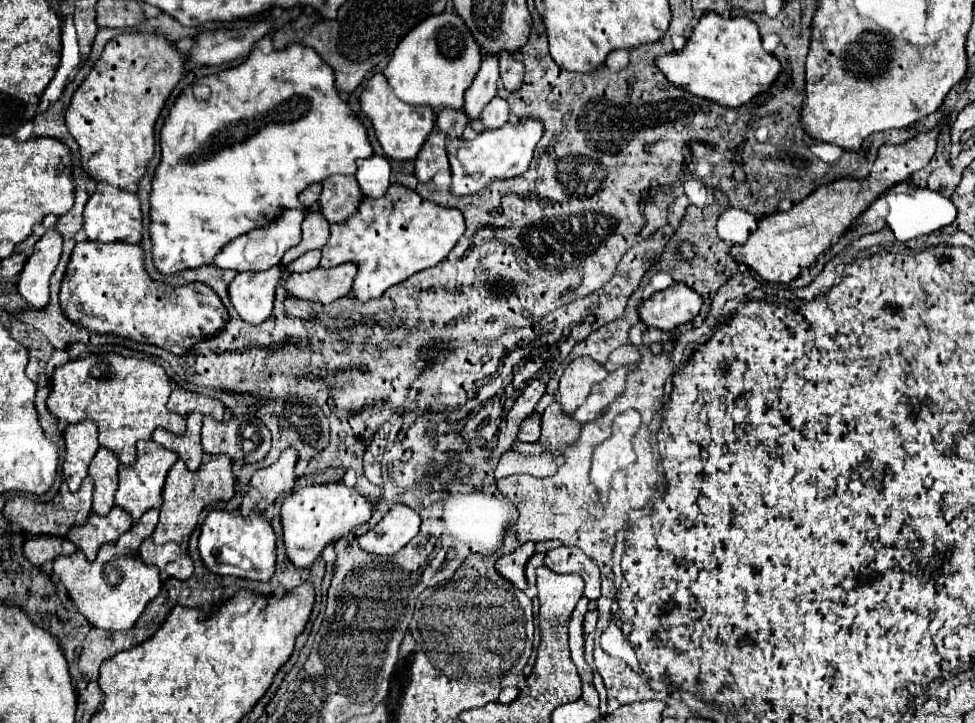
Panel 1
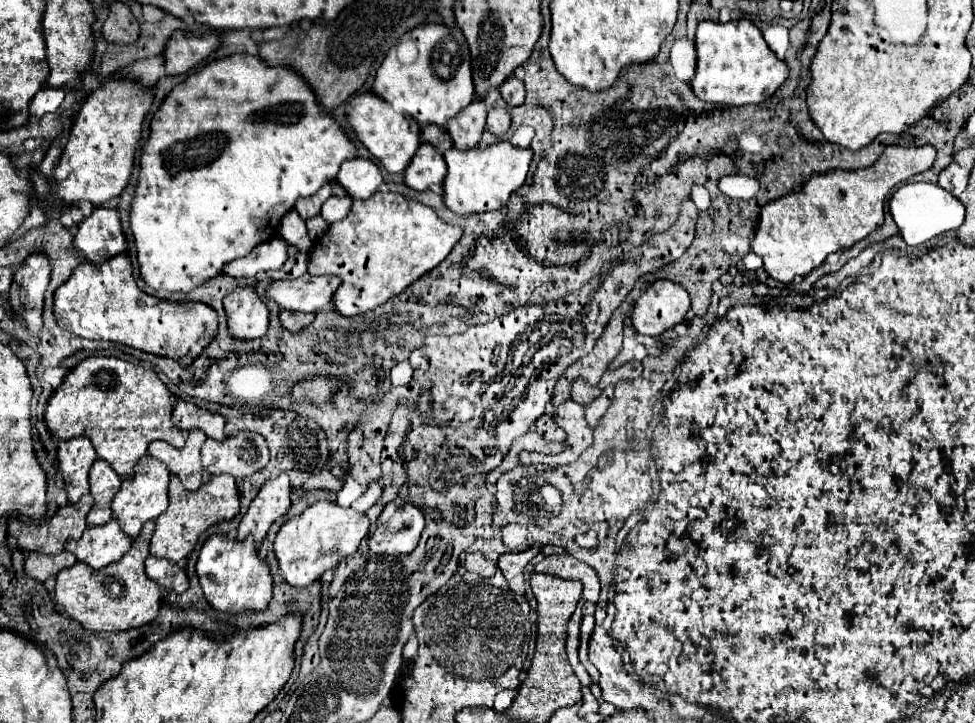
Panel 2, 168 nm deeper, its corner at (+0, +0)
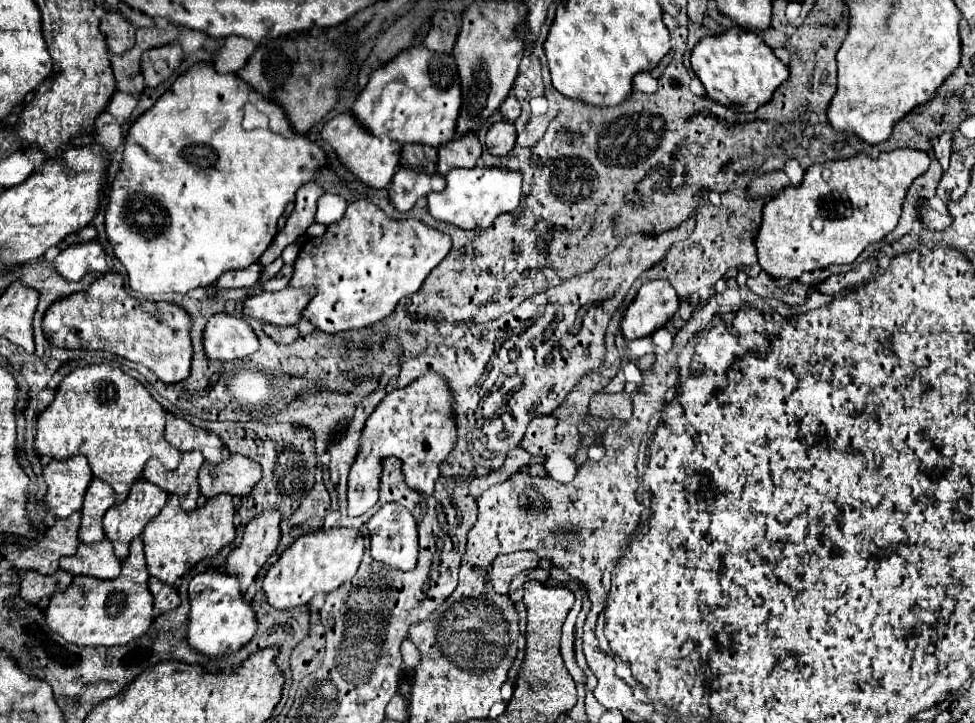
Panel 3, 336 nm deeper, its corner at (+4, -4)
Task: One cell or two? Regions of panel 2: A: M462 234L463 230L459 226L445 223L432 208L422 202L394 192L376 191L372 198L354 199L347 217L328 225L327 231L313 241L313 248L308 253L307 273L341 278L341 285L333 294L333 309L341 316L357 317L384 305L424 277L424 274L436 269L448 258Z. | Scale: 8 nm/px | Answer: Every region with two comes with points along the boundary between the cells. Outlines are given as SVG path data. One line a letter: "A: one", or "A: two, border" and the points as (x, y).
A: one

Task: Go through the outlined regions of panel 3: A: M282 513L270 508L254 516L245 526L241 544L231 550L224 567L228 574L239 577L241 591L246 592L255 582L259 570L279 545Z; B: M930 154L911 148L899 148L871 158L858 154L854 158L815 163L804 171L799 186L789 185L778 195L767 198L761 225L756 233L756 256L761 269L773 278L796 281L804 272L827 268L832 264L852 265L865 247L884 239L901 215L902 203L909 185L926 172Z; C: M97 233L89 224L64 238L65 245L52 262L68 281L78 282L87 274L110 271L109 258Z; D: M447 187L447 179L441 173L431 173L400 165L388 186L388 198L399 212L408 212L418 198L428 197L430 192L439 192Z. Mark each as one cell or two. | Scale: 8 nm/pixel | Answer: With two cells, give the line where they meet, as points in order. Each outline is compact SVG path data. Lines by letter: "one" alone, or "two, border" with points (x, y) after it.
A: one
B: one
C: two, border (97, 239), (78, 241), (65, 245)
D: one

